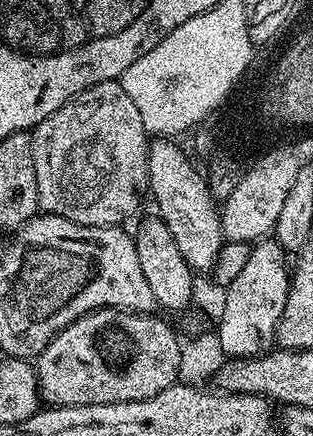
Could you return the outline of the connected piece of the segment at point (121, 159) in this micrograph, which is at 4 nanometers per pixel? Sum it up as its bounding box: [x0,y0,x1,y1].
[31,79,151,227]

